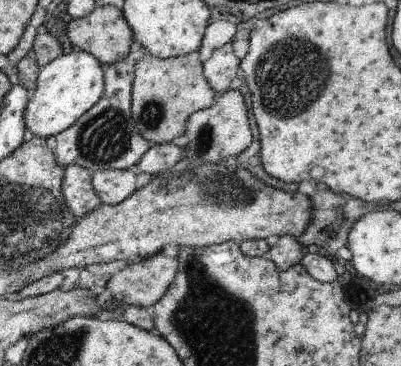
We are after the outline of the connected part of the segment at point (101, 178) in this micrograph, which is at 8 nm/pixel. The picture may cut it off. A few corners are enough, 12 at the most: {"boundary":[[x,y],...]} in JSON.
{"boundary":[[131,170],[91,172],[95,196],[115,206],[135,192]]}

